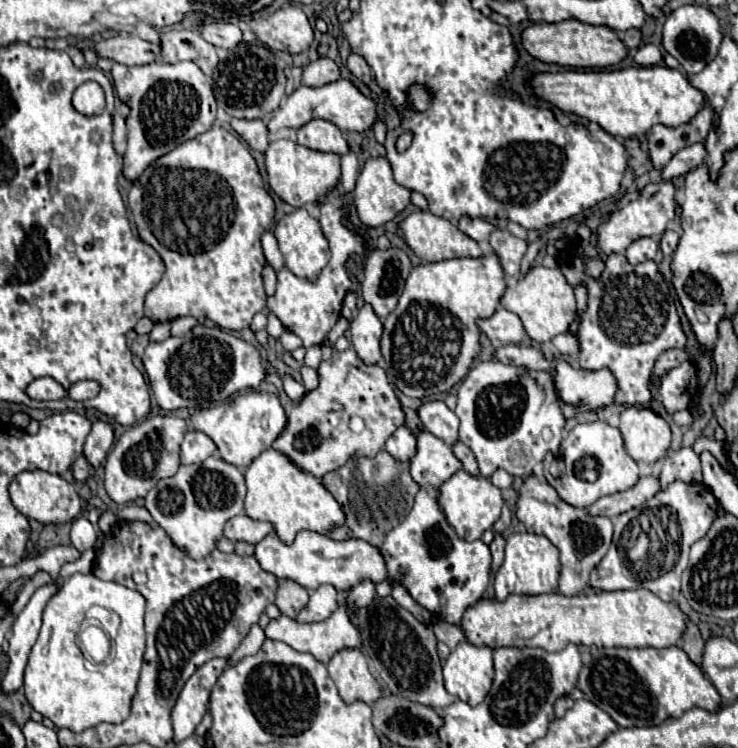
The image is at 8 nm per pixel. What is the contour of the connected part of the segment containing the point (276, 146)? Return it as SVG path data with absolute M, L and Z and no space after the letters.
M290 139L270 141L264 153L264 163L268 171L270 189L292 207L316 203L318 199L322 199L322 195L326 195L326 191L330 191L330 187L334 187L334 183L340 181L340 157L338 155L314 151Z

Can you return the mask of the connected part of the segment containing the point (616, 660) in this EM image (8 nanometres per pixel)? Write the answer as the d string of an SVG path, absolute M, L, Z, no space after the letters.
M680 647L668 649L596 649L592 667L582 667L578 689L588 701L602 707L620 727L650 727L668 717L678 717L692 707L706 707L714 711L720 705L720 693L704 677L704 673L690 663Z

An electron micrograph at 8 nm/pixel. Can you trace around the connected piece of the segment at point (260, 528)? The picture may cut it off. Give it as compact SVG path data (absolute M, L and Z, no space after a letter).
M236 515L224 527L224 537L228 537L234 543L236 541L246 541L246 543L256 545L268 533L272 533L272 523L268 523L268 521L254 521L248 515Z

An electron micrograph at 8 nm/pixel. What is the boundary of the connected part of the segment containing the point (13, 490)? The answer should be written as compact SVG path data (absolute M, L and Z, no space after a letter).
M24 471L16 475L14 481L10 483L10 499L22 515L42 525L70 523L82 513L82 499L78 497L76 487L64 481L60 475L50 475L46 471Z

